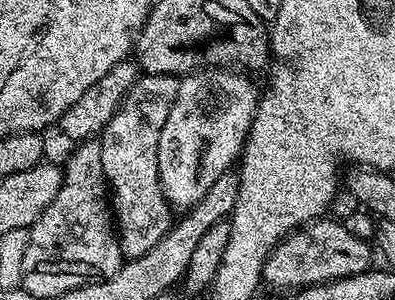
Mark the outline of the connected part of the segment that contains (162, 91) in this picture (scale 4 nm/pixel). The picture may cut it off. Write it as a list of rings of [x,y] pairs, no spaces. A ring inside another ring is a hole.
[[[139,74],[138,80],[132,85],[132,89],[128,89],[124,101],[118,106],[112,121],[108,121],[108,125],[100,136],[102,145],[100,161],[104,165],[108,195],[112,200],[112,215],[116,220],[118,244],[126,259],[144,257],[144,253],[148,253],[152,245],[156,245],[156,241],[163,239],[172,230],[172,219],[170,223],[172,208],[160,185],[158,146],[160,145],[160,129],[164,129],[164,121],[168,121],[170,105],[178,92],[178,81],[177,75]]]

